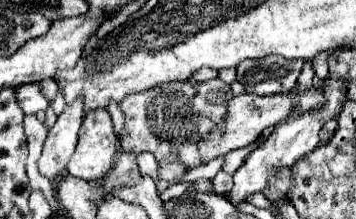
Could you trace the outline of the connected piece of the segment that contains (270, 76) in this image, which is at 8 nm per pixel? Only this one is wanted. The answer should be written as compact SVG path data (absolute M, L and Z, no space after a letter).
M270 56L254 62L242 62L242 66L236 68L236 80L244 84L246 92L258 96L286 94L296 86L302 66L302 60Z

